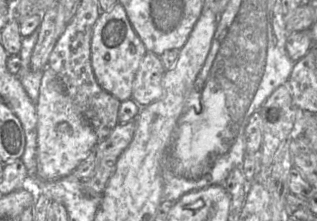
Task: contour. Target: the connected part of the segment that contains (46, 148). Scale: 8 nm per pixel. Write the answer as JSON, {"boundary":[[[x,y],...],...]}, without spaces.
{"boundary":[[[48,66],[43,70],[43,77],[36,103],[37,113],[37,176],[45,181],[64,178],[86,159],[99,142],[90,123],[66,94],[56,73]]]}

